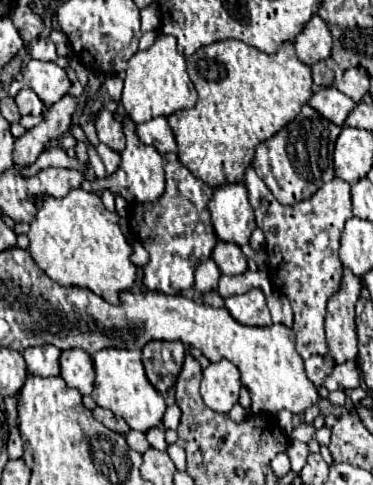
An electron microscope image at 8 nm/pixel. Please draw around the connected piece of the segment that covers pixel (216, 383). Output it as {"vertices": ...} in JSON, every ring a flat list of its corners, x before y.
{"vertices":[[222,359,218,363,210,363,204,369,200,393,202,393,204,403,210,409,228,413,238,403,240,387,242,387,242,383,240,383,238,367,226,359]]}

